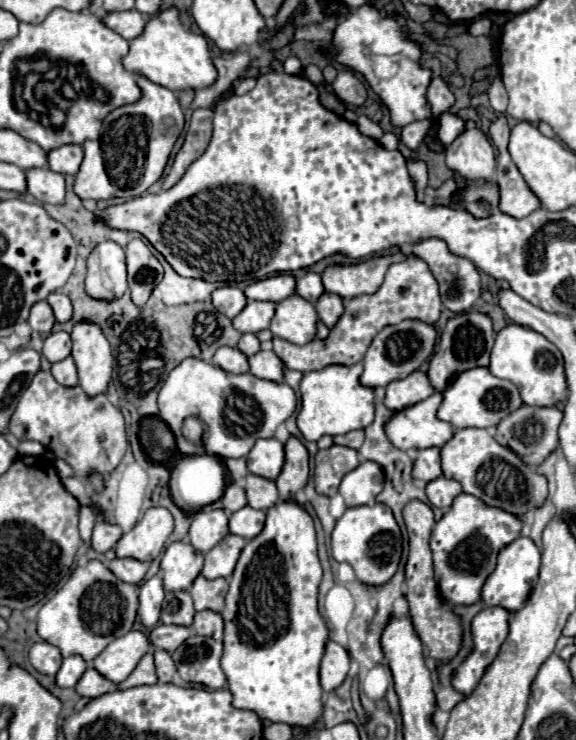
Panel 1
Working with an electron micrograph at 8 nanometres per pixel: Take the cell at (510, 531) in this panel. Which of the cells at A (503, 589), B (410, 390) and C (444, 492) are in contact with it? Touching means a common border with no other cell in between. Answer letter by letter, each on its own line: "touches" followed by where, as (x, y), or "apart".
A: touches (496, 564)
B: apart
C: touches (453, 501)

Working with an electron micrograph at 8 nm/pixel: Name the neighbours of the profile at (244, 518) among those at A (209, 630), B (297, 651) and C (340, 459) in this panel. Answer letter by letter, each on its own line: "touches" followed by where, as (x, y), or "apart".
A: apart
B: touches (261, 529)
C: apart

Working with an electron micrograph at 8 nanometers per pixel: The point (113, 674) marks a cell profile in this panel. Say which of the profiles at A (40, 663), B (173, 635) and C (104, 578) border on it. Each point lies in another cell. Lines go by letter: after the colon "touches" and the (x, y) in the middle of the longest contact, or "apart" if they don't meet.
A: apart
B: touches (149, 640)
C: touches (109, 643)

